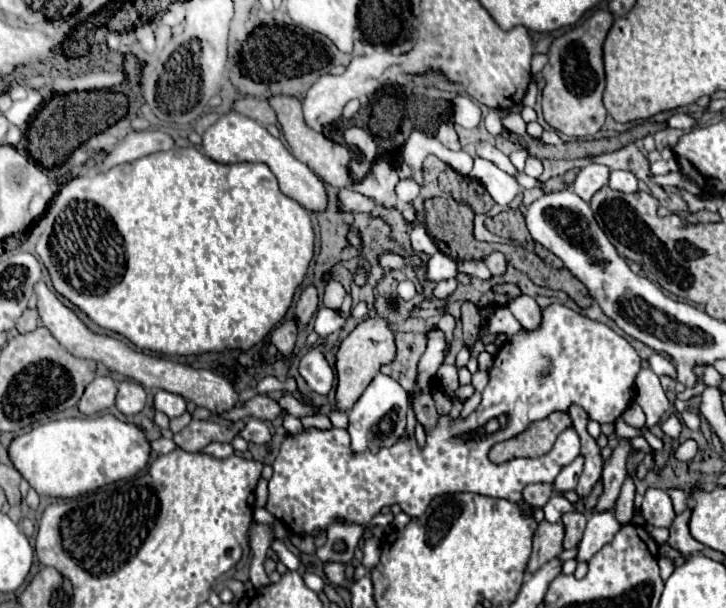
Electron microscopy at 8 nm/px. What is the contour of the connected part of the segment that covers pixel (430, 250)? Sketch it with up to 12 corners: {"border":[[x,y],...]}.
{"border":[[425,228],[411,232],[413,252],[435,254],[437,246]]}

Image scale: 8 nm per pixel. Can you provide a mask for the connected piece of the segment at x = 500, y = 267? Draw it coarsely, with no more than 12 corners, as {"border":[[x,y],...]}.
{"border":[[493,252],[483,262],[495,276],[505,272],[505,258]]}

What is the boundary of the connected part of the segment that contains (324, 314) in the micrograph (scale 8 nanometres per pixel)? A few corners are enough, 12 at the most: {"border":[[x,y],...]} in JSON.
{"border":[[321,308],[315,318],[315,332],[325,334],[341,330],[343,314]]}

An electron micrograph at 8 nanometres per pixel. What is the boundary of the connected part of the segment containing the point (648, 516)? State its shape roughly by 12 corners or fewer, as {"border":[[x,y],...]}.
{"border":[[661,488],[645,492],[641,514],[647,524],[669,528],[671,498]]}

